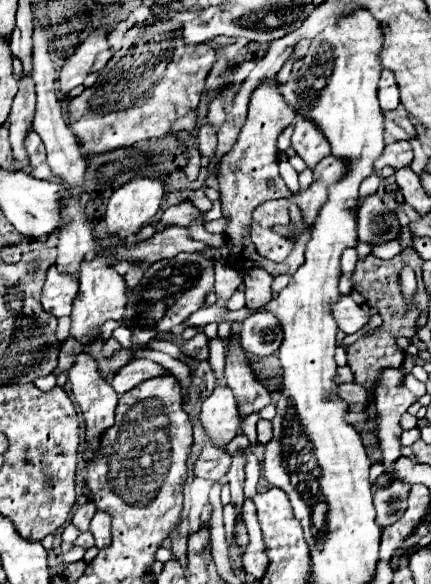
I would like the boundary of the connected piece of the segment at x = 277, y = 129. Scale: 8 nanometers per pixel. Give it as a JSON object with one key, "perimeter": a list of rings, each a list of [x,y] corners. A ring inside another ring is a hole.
{"perimeter":[[[266,80],[262,82],[250,96],[248,104],[248,118],[244,128],[240,130],[238,142],[232,146],[230,152],[226,152],[220,160],[218,166],[218,182],[220,182],[220,194],[222,194],[222,214],[230,218],[230,224],[226,228],[226,238],[230,244],[230,254],[234,264],[232,268],[246,270],[246,268],[268,268],[268,272],[276,274],[294,274],[300,264],[304,262],[304,248],[310,240],[310,226],[304,224],[302,216],[290,216],[292,218],[292,228],[296,236],[296,246],[290,252],[290,256],[282,264],[268,264],[266,258],[262,258],[254,242],[250,240],[250,220],[252,220],[252,210],[270,200],[270,198],[294,198],[294,192],[284,184],[284,180],[278,174],[278,146],[276,140],[282,134],[286,126],[290,126],[296,118],[296,110],[292,110],[284,96],[280,94],[280,84],[276,80]],[[274,180],[274,186],[268,186],[266,182]]]}

